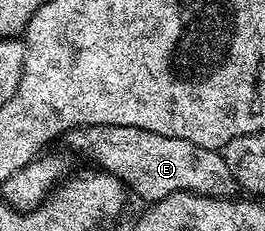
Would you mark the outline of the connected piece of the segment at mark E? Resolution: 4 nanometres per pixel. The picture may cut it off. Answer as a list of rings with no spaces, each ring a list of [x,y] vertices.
[[[79,126],[73,130],[67,130],[66,133],[62,135],[62,143],[63,142],[65,146],[63,149],[65,151],[73,150],[76,154],[86,154],[88,157],[93,158],[93,160],[96,161],[93,163],[95,163],[99,169],[106,170],[115,178],[119,178],[131,193],[133,190],[138,197],[145,198],[145,203],[148,204],[160,202],[163,198],[171,194],[201,194],[207,198],[232,198],[235,197],[239,191],[239,186],[234,180],[233,173],[230,172],[229,165],[225,162],[223,153],[221,151],[211,150],[210,148],[202,148],[202,144],[190,144],[190,140],[178,140],[174,136],[158,136],[158,132],[146,132],[142,128],[130,128],[129,126]]]

